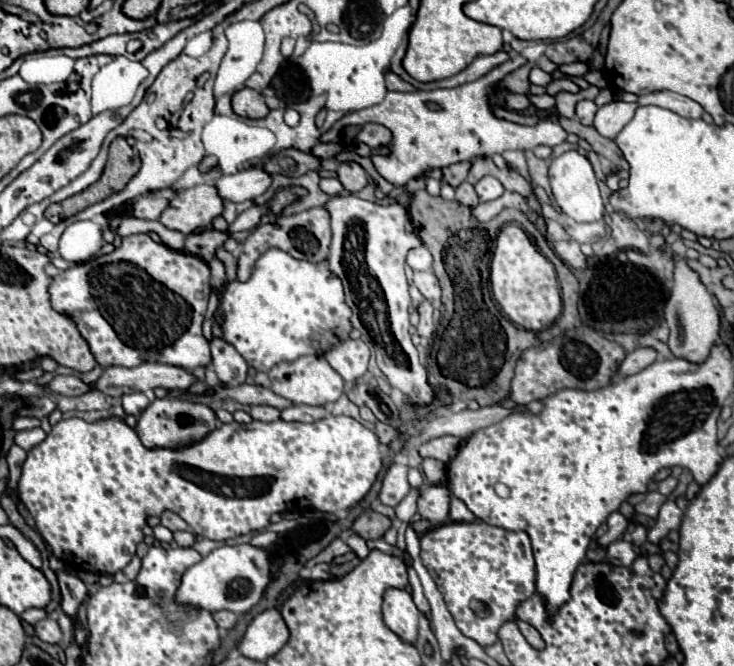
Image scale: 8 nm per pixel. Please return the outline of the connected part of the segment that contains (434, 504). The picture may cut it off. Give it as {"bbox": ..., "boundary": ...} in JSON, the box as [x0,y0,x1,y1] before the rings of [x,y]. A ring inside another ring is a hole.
{"bbox":[417,485,449,523],"boundary":[[[427,485],[417,499],[417,511],[431,523],[445,523],[449,519],[449,489],[445,485]]]}

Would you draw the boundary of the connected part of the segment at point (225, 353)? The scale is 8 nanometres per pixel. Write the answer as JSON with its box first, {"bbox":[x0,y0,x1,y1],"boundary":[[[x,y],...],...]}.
{"bbox":[211,339,247,385],"boundary":[[[213,339],[211,341],[211,353],[213,353],[213,367],[225,385],[241,385],[247,377],[247,363],[245,359],[227,343],[225,339]]]}

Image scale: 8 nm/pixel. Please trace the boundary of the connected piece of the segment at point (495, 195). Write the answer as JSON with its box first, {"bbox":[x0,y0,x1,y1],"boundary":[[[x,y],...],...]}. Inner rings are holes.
{"bbox":[475,177,503,201],"boundary":[[[483,177],[477,185],[475,185],[475,191],[479,195],[481,201],[493,201],[493,199],[499,199],[503,195],[503,185],[495,179],[495,177]]]}

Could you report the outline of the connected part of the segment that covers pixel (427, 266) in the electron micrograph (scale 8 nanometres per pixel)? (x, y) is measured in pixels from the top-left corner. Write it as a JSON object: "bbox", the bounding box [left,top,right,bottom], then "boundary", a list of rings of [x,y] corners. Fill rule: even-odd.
{"bbox":[407,245,431,271],"boundary":[[[421,245],[417,249],[411,249],[407,255],[407,265],[413,271],[431,271],[431,253]]]}

